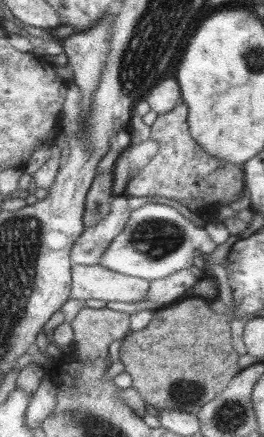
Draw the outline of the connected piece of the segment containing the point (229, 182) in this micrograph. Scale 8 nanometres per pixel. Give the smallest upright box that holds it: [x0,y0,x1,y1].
[125,101,245,215]

